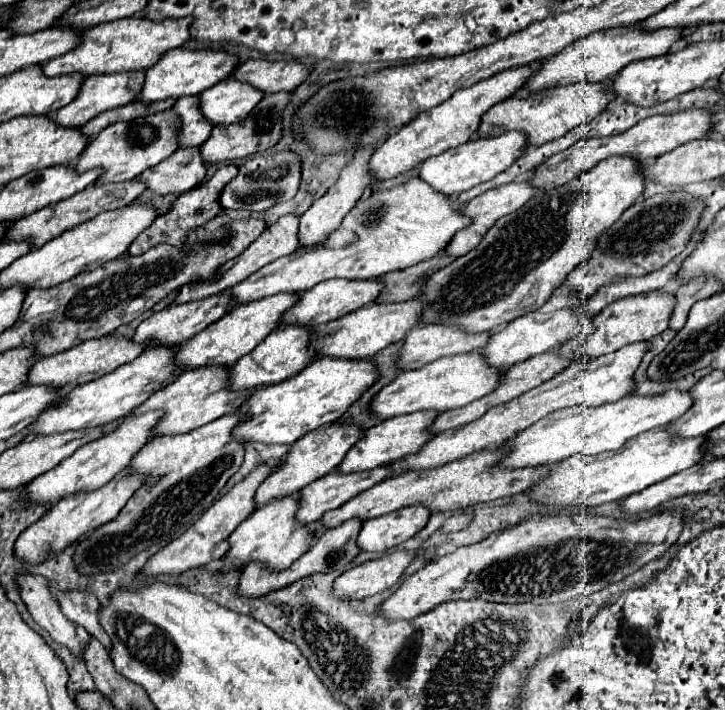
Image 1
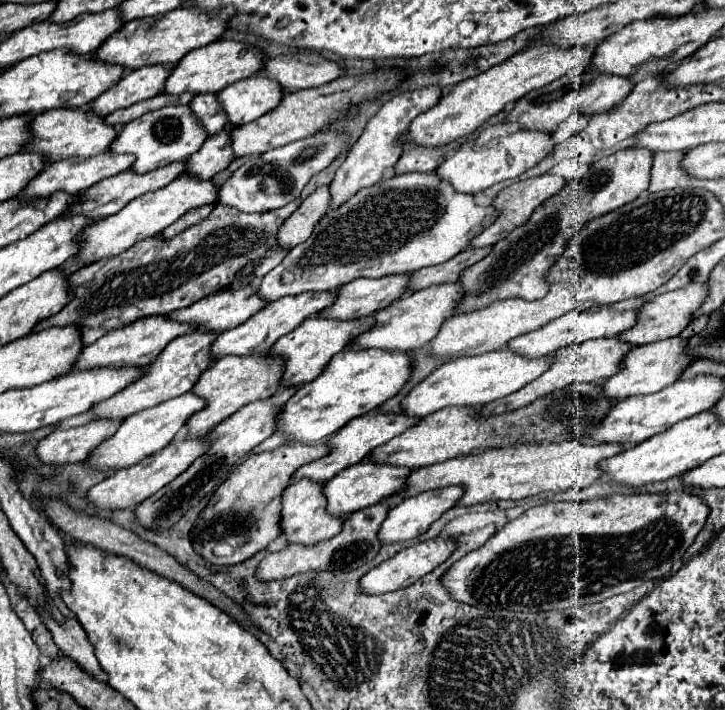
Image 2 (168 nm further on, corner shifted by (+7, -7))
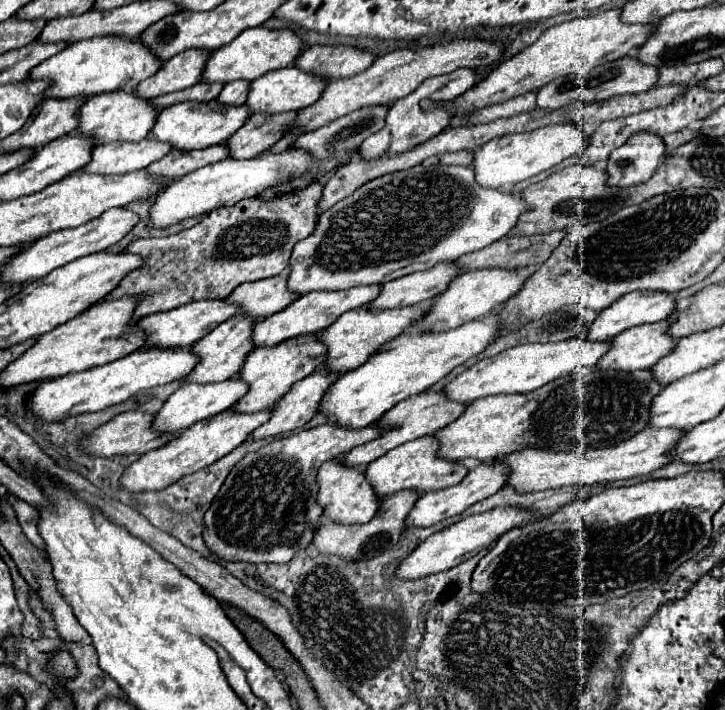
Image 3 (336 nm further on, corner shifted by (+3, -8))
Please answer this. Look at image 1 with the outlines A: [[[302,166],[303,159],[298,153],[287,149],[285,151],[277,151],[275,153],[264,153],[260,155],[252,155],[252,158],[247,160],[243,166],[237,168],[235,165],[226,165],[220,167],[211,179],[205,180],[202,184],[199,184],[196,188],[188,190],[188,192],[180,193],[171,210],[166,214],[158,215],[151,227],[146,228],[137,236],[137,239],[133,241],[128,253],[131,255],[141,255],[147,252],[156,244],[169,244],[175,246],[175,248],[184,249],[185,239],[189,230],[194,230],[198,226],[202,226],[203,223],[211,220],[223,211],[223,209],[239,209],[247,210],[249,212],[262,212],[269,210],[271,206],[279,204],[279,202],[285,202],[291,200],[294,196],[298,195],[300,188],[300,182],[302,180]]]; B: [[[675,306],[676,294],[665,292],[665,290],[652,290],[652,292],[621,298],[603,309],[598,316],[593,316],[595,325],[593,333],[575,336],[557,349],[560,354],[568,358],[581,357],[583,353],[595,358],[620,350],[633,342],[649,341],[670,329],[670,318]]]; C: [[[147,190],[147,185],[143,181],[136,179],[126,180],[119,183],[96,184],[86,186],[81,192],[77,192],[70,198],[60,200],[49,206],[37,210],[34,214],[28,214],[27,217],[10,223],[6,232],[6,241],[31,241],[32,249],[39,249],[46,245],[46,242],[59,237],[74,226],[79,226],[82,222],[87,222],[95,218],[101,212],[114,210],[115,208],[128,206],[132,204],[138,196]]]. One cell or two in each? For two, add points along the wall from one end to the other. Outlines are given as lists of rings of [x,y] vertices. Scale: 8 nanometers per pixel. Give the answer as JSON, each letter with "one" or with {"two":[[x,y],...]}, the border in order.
{"A":{"two":[[238,168],[218,196],[218,203],[223,208]]},"B":"one","C":"one"}

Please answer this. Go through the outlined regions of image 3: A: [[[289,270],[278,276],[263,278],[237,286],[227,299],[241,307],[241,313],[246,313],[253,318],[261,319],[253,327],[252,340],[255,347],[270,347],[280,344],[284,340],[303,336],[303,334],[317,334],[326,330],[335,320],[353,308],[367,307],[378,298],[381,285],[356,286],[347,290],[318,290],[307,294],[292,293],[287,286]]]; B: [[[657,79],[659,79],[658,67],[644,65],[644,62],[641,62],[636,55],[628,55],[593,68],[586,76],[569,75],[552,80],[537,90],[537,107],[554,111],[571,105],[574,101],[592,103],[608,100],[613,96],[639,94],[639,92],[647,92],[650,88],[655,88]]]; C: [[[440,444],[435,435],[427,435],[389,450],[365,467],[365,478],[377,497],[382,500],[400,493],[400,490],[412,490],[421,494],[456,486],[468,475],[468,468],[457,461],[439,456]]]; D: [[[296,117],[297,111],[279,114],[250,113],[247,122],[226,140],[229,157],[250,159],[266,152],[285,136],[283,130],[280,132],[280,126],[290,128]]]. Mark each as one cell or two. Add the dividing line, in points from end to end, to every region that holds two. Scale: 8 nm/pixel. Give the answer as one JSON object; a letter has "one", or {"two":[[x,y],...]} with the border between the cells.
{"A":{"two":[[301,295],[279,311],[261,319]]},"B":"one","C":"one","D":"one"}

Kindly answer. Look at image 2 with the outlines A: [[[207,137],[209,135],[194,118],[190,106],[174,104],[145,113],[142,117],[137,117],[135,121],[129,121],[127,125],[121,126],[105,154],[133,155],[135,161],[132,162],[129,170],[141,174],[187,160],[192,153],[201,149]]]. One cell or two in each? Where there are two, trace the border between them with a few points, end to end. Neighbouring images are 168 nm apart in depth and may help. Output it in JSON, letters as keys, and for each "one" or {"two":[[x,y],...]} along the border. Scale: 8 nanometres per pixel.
{"A":"one"}

